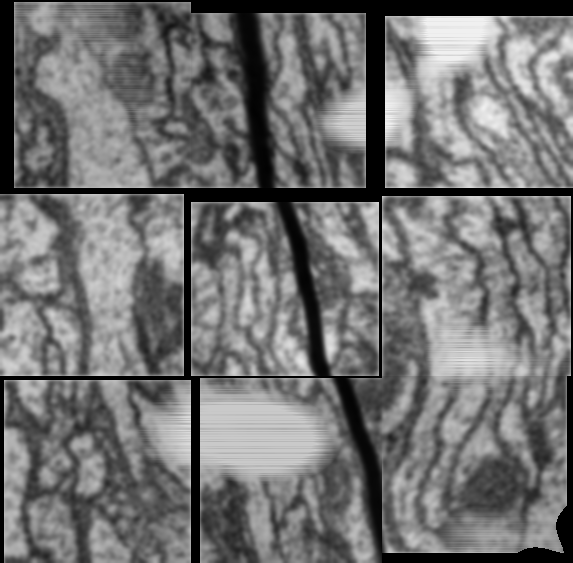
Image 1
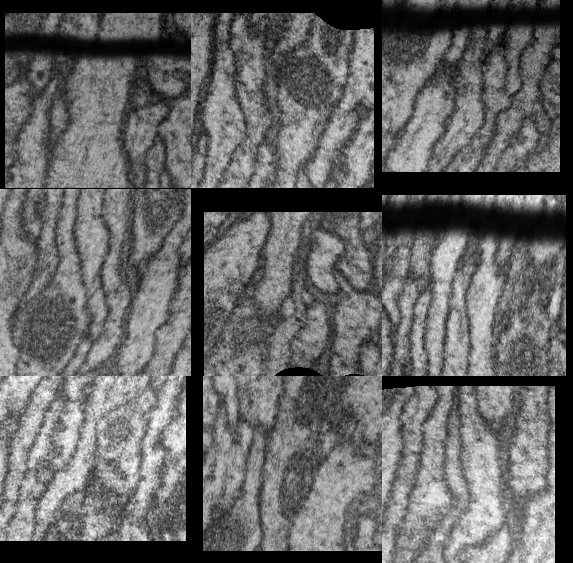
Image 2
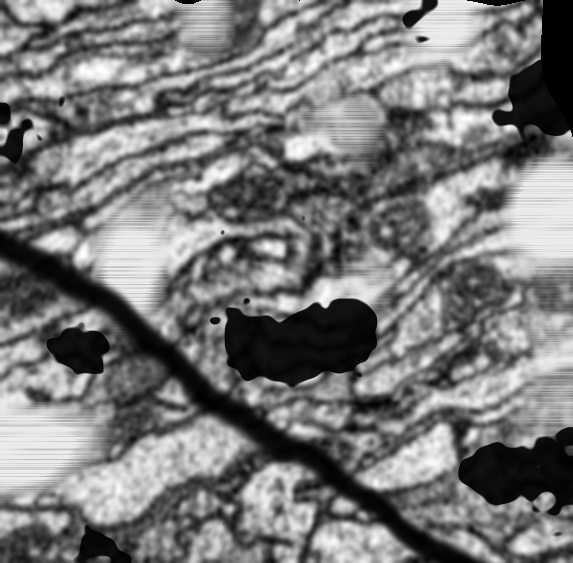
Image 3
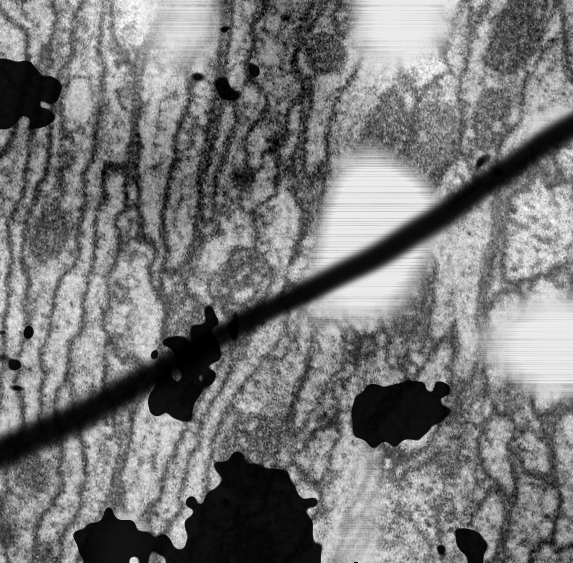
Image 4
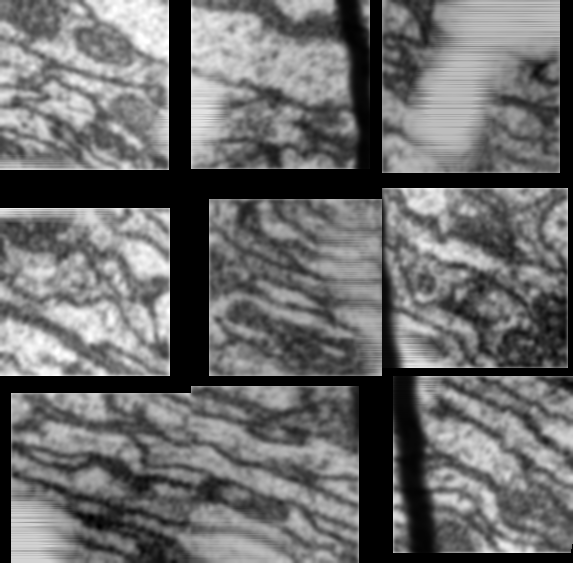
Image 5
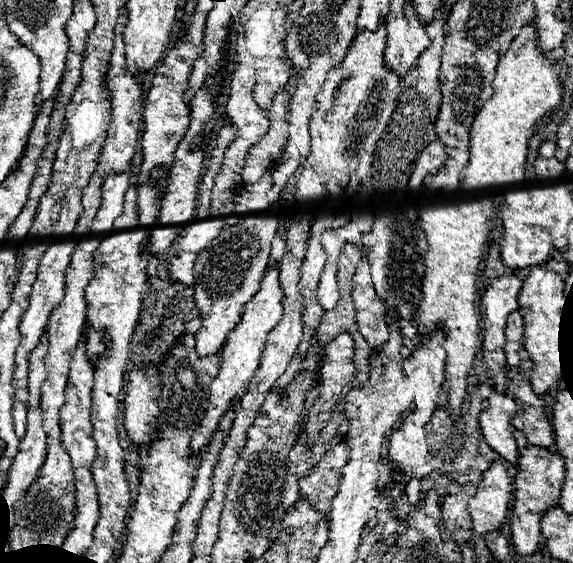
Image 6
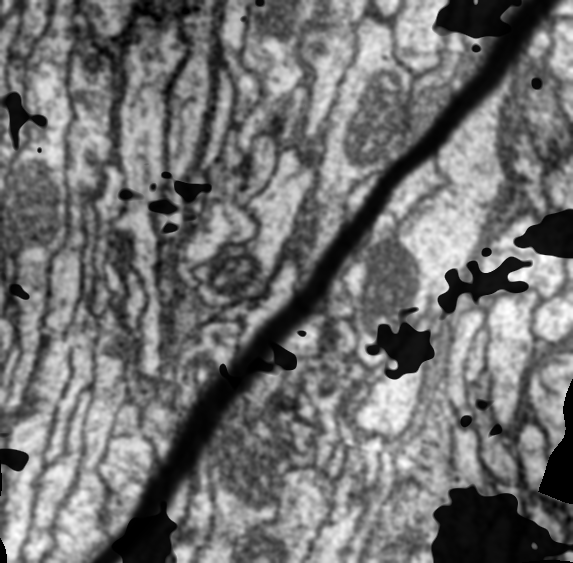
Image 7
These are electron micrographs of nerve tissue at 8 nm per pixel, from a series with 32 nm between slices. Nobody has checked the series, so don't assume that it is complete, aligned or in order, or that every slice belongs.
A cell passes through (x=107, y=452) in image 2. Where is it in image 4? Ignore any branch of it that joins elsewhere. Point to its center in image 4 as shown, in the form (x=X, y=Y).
(x=314, y=460)

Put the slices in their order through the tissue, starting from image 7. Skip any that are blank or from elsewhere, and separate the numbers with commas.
7, 3, 4, 6, 1, 5, 2

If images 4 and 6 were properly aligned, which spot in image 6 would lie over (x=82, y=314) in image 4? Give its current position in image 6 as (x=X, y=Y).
(x=64, y=283)

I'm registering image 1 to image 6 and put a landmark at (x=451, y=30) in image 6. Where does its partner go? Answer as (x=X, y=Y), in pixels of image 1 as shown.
(x=154, y=24)

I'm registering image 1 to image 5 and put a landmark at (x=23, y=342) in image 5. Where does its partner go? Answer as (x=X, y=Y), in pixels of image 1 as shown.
(x=318, y=22)

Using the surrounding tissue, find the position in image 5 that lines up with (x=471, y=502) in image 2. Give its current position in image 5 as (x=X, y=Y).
(x=100, y=454)

